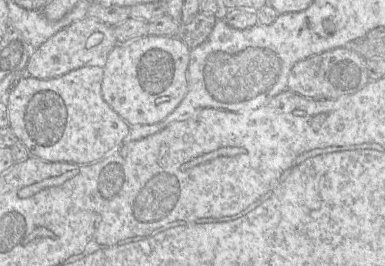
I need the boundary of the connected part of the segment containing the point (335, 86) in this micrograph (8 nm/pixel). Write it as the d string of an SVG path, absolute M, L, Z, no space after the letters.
M340 47L298 61L291 69L288 90L310 99L336 99L353 94L369 82L367 60L348 47Z

